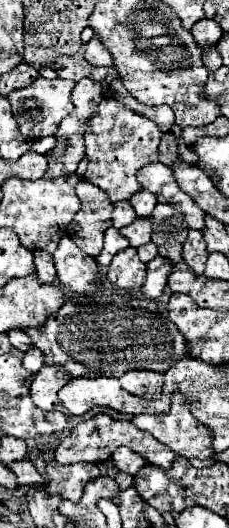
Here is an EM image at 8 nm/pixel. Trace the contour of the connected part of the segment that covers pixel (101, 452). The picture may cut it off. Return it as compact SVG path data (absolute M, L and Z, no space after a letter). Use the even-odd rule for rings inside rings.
M96 415L96 417L90 419L90 421L82 421L82 423L80 423L74 431L70 431L70 435L58 445L54 459L56 459L60 465L72 465L72 463L80 463L80 461L99 464L107 461L110 457L108 453L112 455L112 453L116 451L116 447L130 447L132 451L136 451L138 455L142 455L150 465L156 465L156 467L162 467L162 469L170 469L172 463L174 463L174 459L176 459L176 455L174 455L166 445L160 445L160 441L156 441L150 433L144 433L144 431L136 429L136 427L132 425L132 421L128 421L128 419L126 419L126 421L114 421L114 419L108 417L108 415Z

